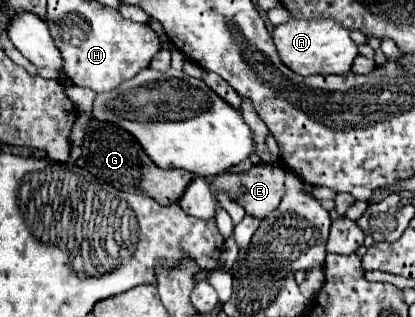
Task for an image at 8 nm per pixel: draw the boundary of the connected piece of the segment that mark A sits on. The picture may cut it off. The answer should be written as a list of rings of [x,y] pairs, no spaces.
[[[288,20],[272,32],[280,60],[300,76],[310,74],[348,74],[354,58],[358,56],[358,46],[350,38],[348,28],[336,20]]]

